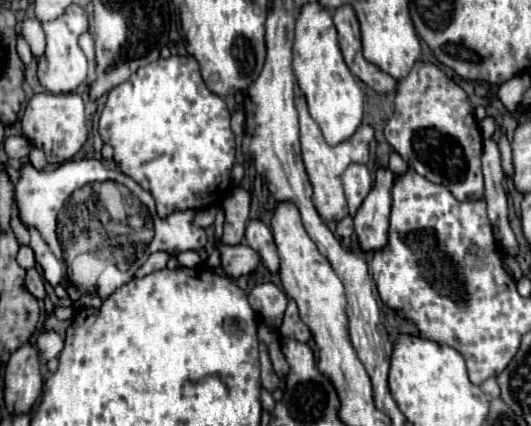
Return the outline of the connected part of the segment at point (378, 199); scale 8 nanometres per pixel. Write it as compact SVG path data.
M378 168L374 186L354 216L356 236L364 250L382 250L388 242L388 220L390 220L390 190L394 184L390 168Z

